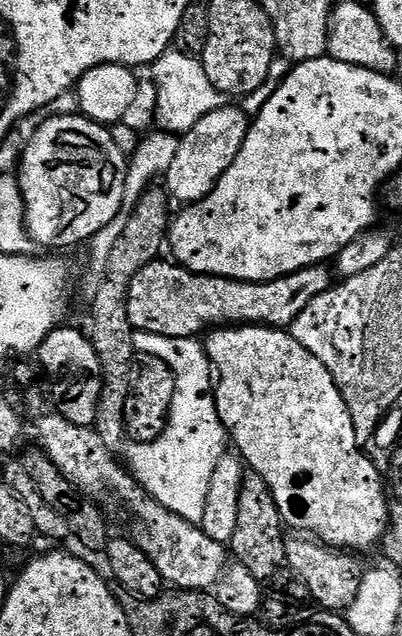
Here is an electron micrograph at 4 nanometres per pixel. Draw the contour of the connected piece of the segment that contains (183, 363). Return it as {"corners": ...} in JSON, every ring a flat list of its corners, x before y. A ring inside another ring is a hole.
{"corners":[[136,332,134,336,137,353,144,356,157,356,170,366,170,370,176,379,174,398,170,406,170,414,162,434,145,444,129,443,126,448,127,467,137,484,144,488,166,510,186,518,186,522,199,524,202,522,202,514,206,514,206,494,210,494,210,478,214,478,214,470,230,448,230,437,227,428,224,427,222,418,216,409,216,393,214,391,214,369,208,360,208,352,199,339,193,338,166,338,158,334,146,334]]}

